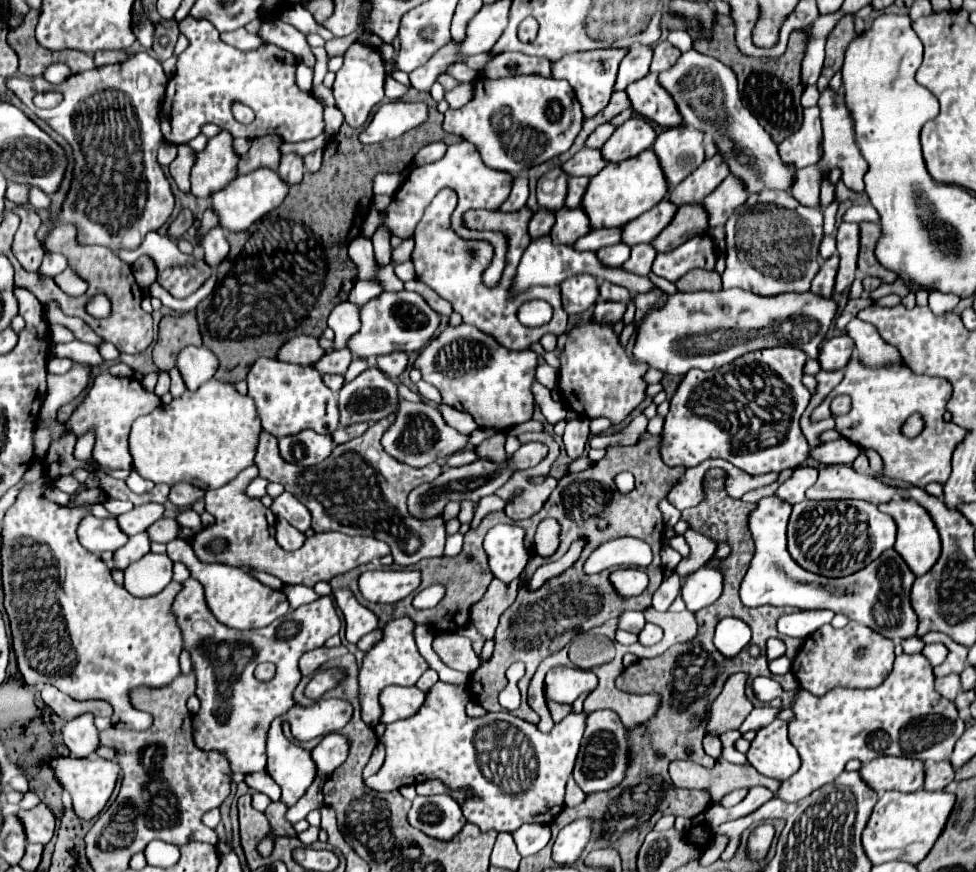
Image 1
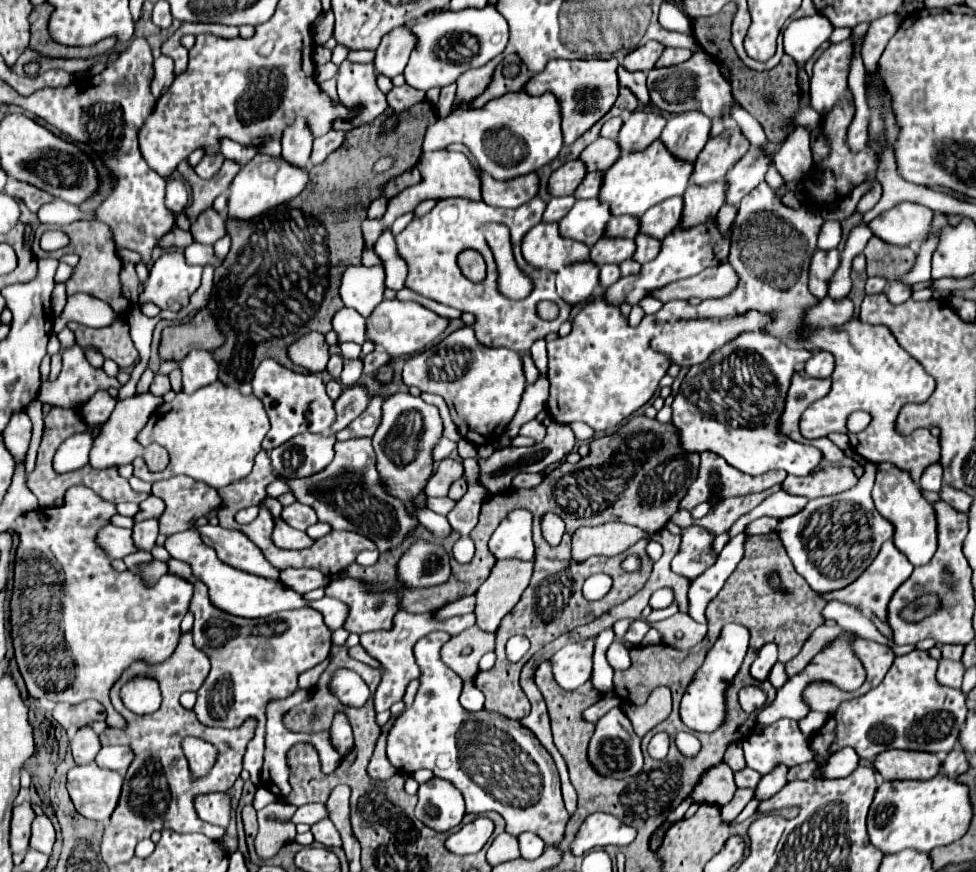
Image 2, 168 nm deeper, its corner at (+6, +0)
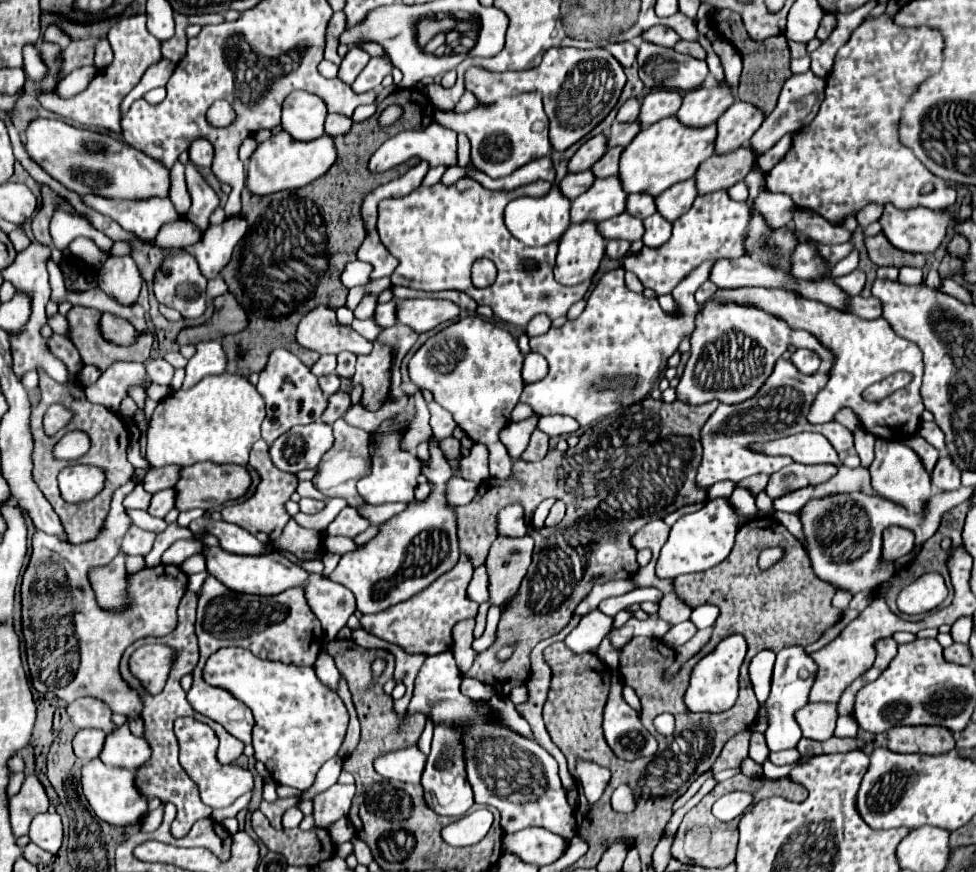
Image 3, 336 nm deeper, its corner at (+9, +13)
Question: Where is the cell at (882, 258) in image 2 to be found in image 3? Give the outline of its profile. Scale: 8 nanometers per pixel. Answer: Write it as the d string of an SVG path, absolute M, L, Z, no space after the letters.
M877 233L873 237L865 237L865 247L869 253L869 259L875 265L893 265L893 267L923 267L925 265L925 257L917 255L917 253L905 253L897 247L893 247L887 237L883 233Z

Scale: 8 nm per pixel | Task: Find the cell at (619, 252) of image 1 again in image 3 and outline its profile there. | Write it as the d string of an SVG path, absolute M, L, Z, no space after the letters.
M621 213L617 217L611 217L609 221L601 221L599 233L605 239L625 239L629 243L641 239L643 235L643 223L637 217L631 217L627 213Z

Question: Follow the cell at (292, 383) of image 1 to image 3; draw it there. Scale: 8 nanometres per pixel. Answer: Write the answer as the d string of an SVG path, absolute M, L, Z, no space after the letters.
M275 349L269 355L265 369L259 373L257 391L263 395L267 405L267 417L261 425L261 437L271 445L279 435L289 431L293 425L307 425L321 419L327 409L327 395L321 391L317 377L307 365L303 365L287 349Z

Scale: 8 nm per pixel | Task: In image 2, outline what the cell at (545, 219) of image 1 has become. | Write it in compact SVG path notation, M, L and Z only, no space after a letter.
M564 196L564 198L552 198L546 206L546 212L542 216L542 222L560 222L560 218L564 218L570 208L574 206L576 198L574 196Z

